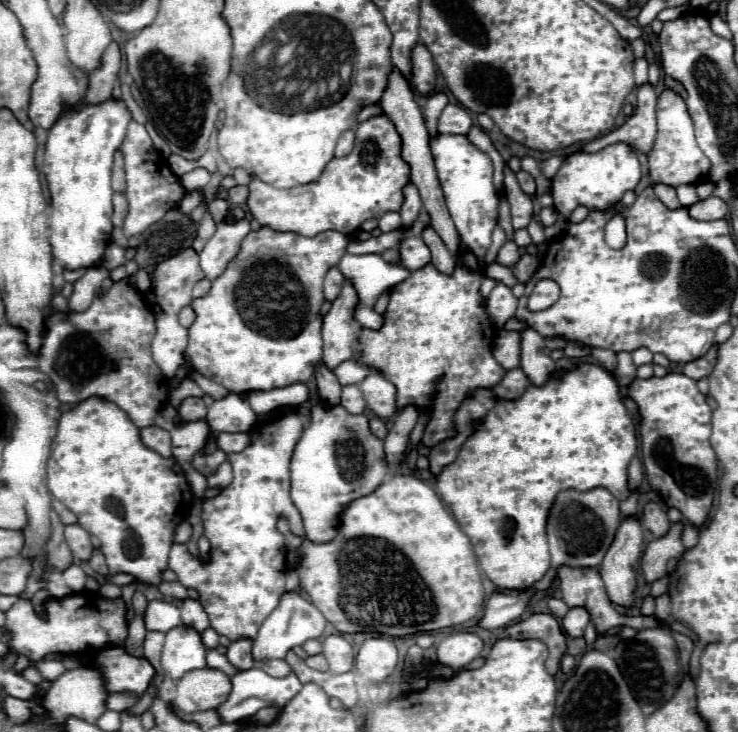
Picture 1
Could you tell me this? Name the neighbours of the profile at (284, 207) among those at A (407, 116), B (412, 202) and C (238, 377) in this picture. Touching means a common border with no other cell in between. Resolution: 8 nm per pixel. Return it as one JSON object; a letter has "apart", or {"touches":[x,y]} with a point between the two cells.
{"A":{"touches":[400,144]},"B":{"touches":[402,196]},"C":{"touches":[309,236]}}

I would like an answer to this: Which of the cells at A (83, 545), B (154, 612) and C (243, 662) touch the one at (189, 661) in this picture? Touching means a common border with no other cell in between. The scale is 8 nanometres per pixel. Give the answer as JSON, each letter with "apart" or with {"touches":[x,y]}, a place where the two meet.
{"A":"apart","B":{"touches":[174,627]},"C":"apart"}

